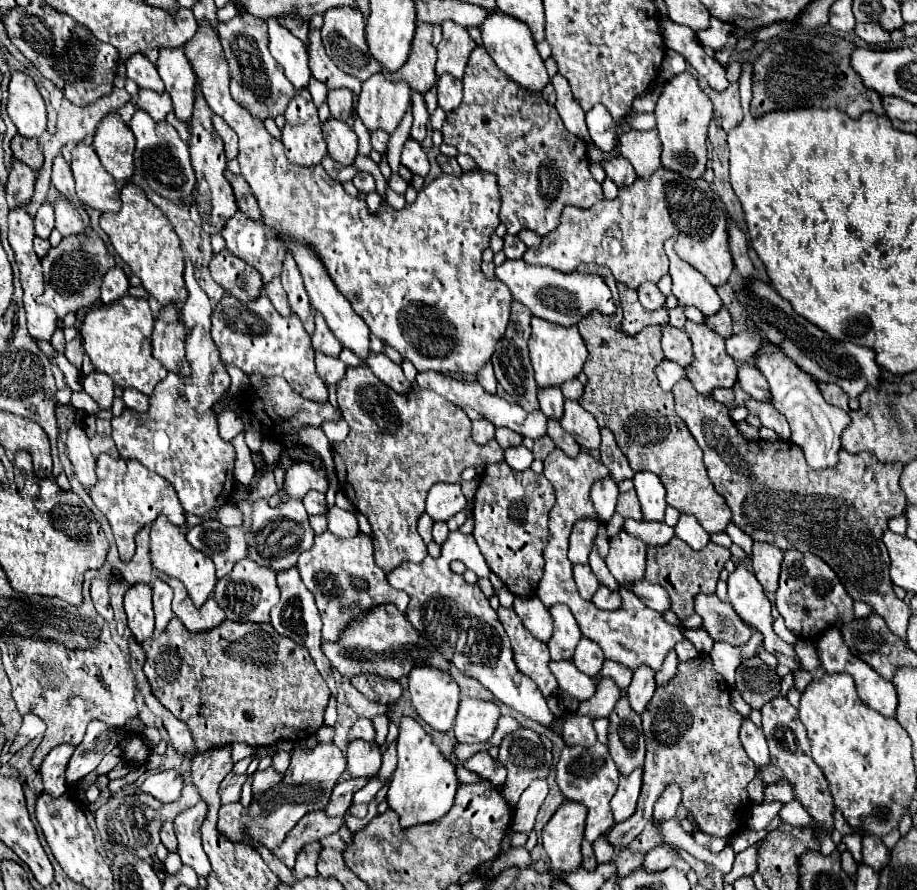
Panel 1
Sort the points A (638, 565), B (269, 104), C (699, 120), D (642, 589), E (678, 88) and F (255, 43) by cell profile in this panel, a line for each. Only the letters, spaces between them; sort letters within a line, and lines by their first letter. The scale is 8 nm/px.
A
B F
C E
D

